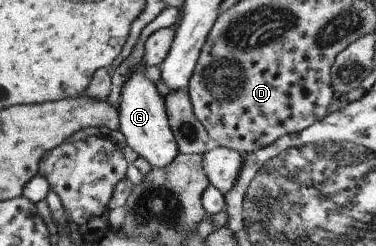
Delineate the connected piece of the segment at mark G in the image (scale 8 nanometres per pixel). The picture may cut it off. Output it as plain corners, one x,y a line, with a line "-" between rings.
138,62
121,87
117,130
124,136
126,146
135,150
135,154
144,158
151,168
163,168
172,162
178,150
168,124
164,98
157,92
156,83
144,76
144,69
145,64

